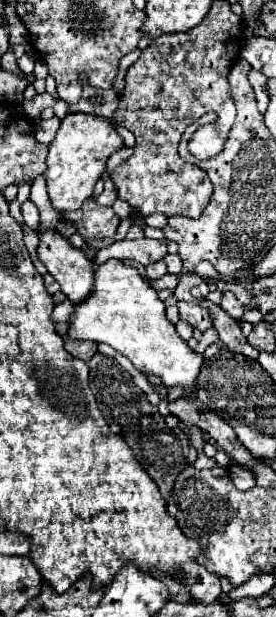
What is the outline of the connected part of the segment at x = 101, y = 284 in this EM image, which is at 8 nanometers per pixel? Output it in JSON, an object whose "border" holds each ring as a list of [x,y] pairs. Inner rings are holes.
{"border":[[[119,260],[95,266],[93,294],[87,302],[75,306],[69,322],[69,338],[105,342],[129,358],[141,374],[157,376],[165,388],[181,386],[185,392],[183,396],[193,398],[205,356],[193,352],[187,342],[179,338],[175,326],[165,318],[165,304],[135,268]]]}

